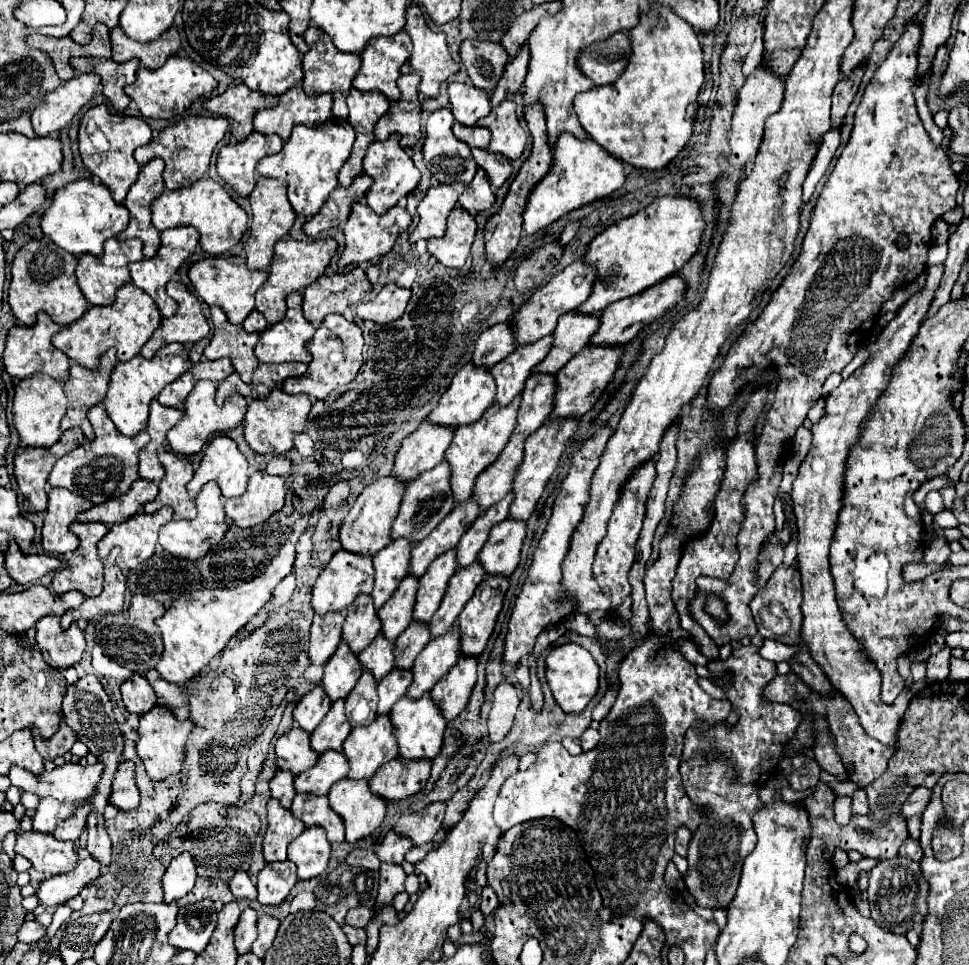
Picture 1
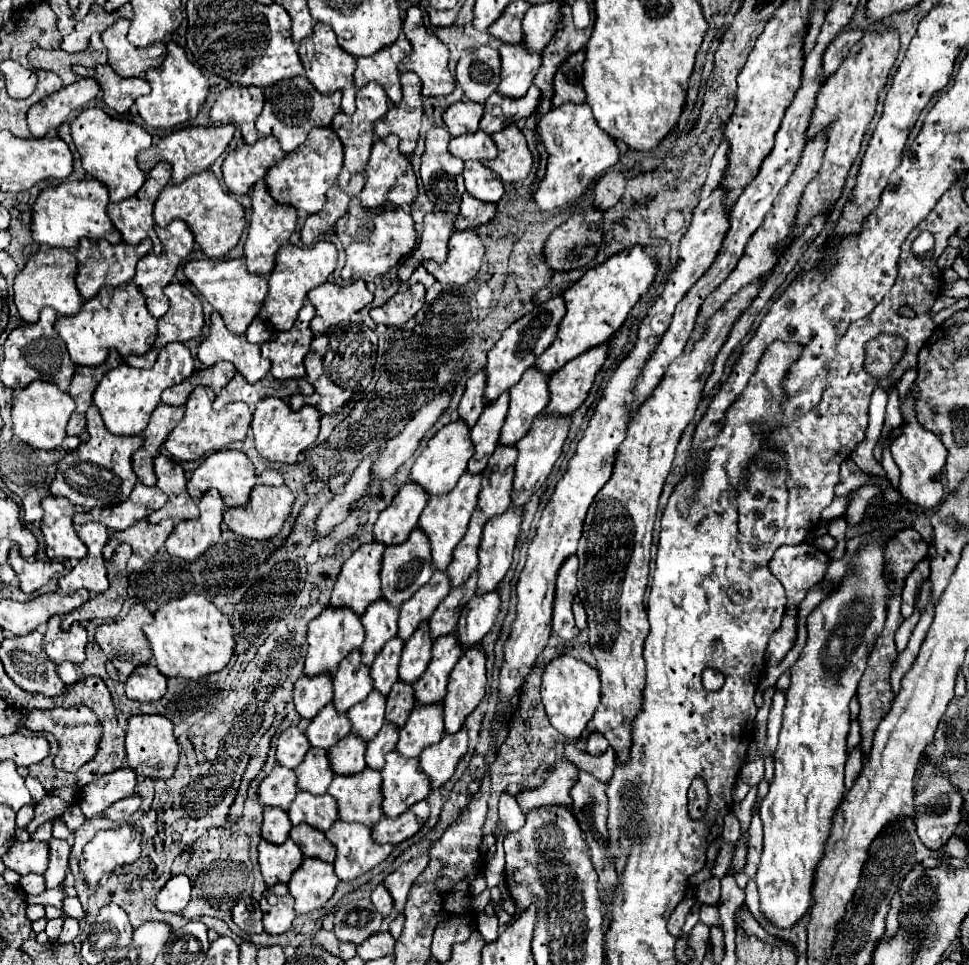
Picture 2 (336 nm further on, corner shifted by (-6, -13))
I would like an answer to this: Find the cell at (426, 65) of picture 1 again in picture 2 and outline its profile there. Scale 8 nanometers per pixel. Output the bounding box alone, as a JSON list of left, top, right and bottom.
[404,7,454,97]

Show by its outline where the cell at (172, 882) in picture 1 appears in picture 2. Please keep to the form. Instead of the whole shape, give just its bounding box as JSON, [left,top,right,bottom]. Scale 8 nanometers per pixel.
[156,873,192,913]

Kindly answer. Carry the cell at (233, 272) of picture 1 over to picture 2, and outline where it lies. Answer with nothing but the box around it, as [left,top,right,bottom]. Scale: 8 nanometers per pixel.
[184,259,268,333]

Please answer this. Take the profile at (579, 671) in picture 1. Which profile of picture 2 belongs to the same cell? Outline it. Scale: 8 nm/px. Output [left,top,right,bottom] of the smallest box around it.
[542,655,600,739]

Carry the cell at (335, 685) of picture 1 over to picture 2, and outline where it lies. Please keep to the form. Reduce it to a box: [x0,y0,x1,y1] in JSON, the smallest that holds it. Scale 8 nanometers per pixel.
[306,703,352,749]

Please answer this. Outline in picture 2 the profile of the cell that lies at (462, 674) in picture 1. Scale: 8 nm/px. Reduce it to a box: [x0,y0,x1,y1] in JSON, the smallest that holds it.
[420,725,468,789]

